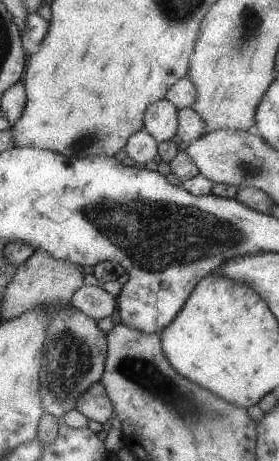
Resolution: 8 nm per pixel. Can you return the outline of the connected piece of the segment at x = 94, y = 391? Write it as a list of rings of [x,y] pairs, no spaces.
[[[101,382],[92,384],[80,397],[76,404],[77,409],[89,420],[103,425],[113,414],[113,405]]]

